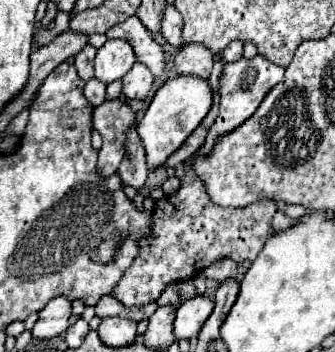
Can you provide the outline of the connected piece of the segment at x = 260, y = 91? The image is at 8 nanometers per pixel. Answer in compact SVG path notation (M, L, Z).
M259 55L253 59L239 59L235 63L227 63L223 77L221 77L221 107L219 107L219 115L213 123L213 127L209 129L207 141L205 145L199 149L201 151L209 151L209 147L213 147L213 141L219 135L225 135L229 131L233 131L233 127L241 125L245 119L249 119L255 109L259 107L259 103L265 99L265 95L271 91L273 85L277 85L283 79L285 69L277 67L275 63L269 63L267 59L261 59Z

